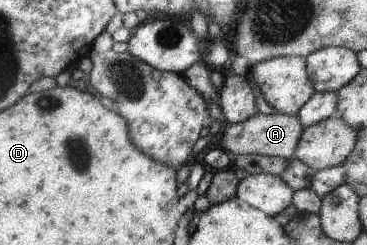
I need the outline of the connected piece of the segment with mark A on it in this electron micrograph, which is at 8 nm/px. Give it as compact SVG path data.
M262 114L250 117L249 120L230 124L223 132L221 145L232 157L239 154L260 154L263 156L276 156L284 159L292 159L301 144L302 134L305 132L305 125L301 117L296 114Z

